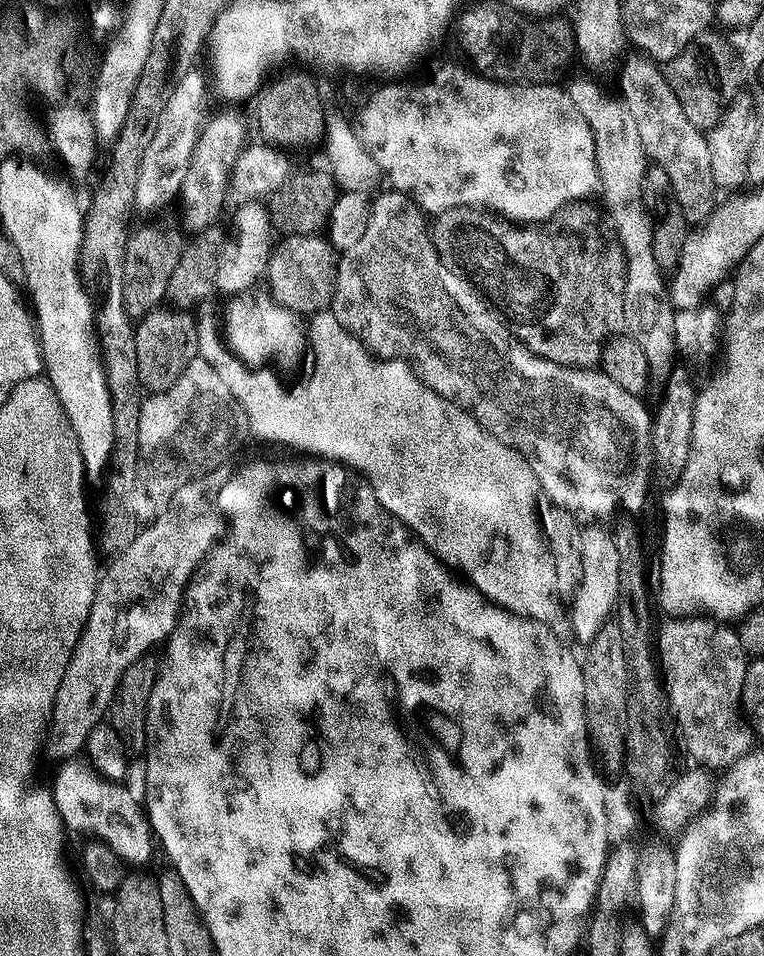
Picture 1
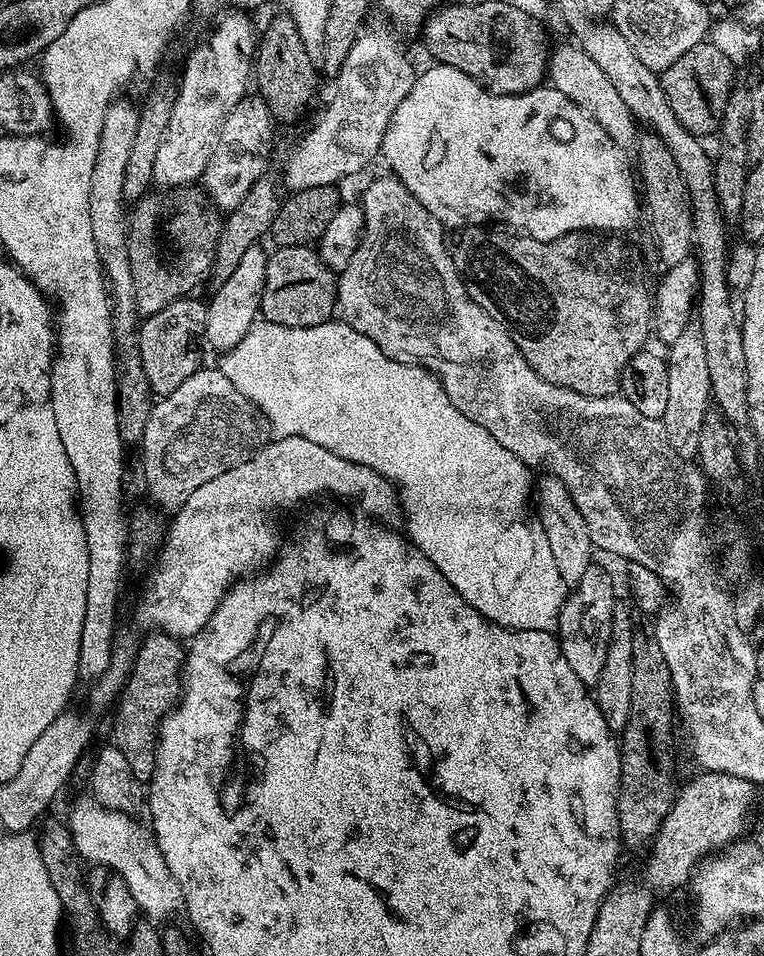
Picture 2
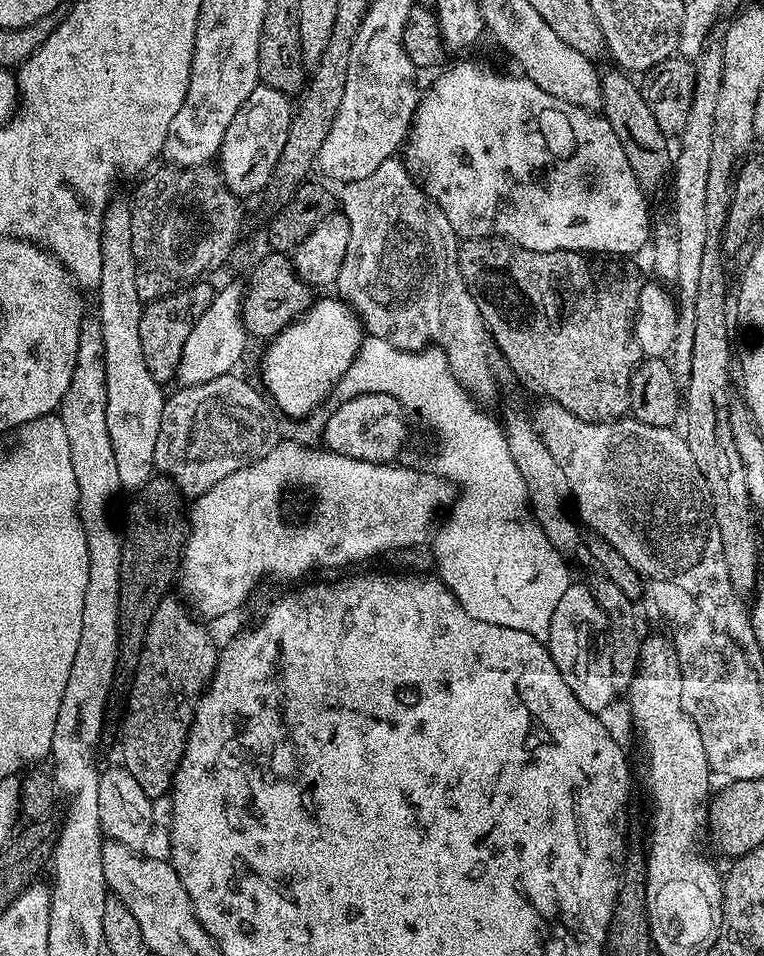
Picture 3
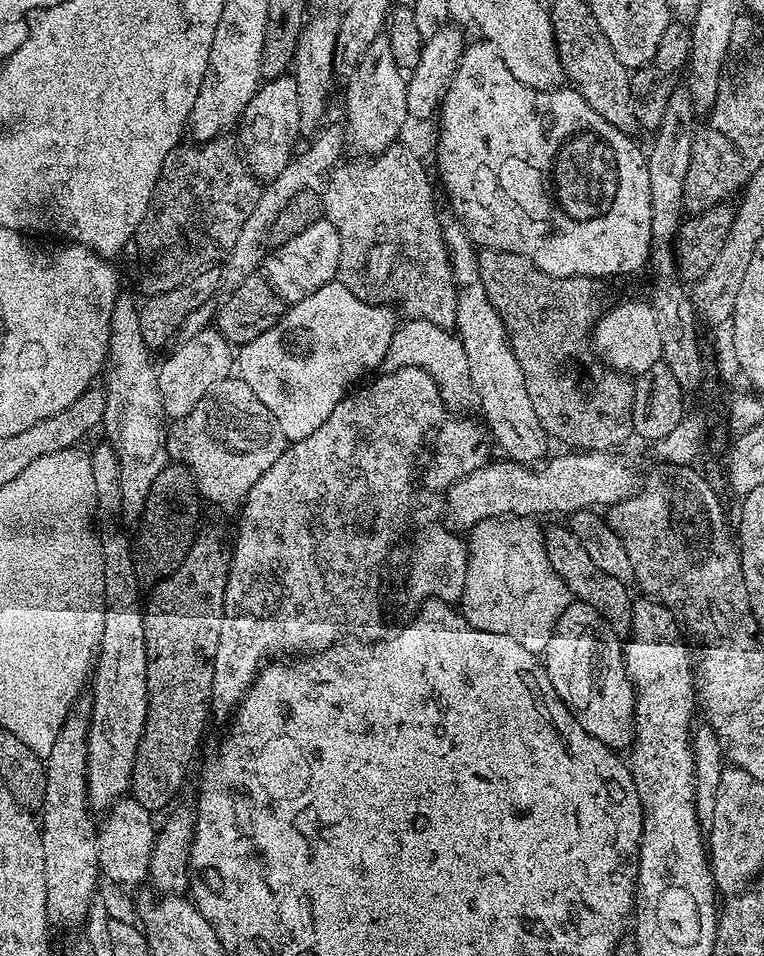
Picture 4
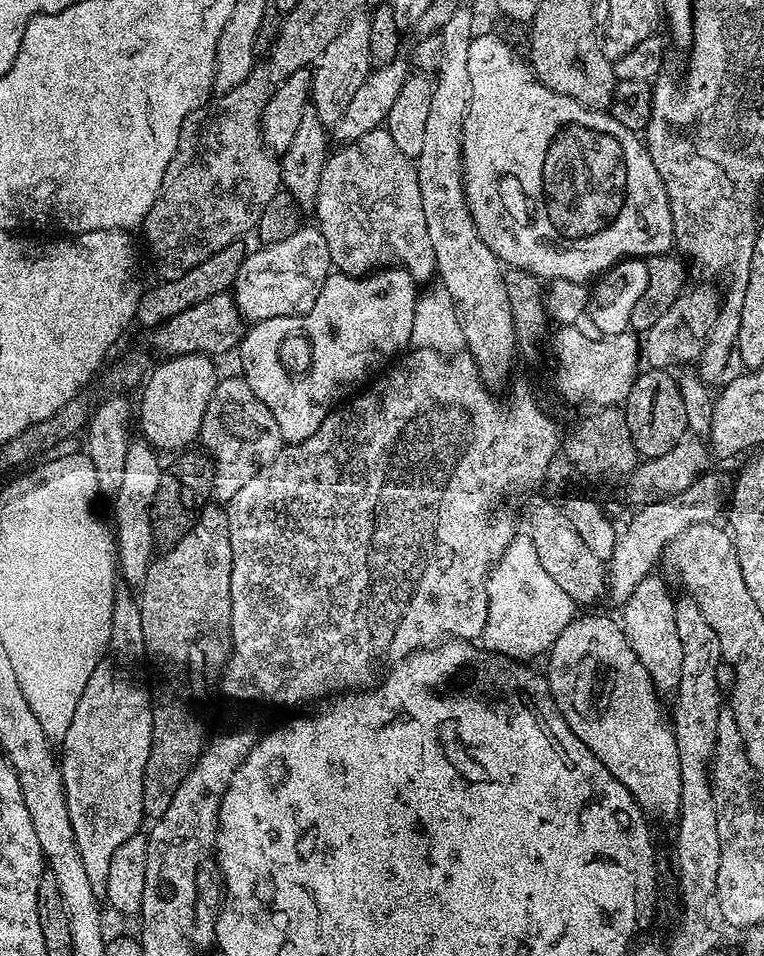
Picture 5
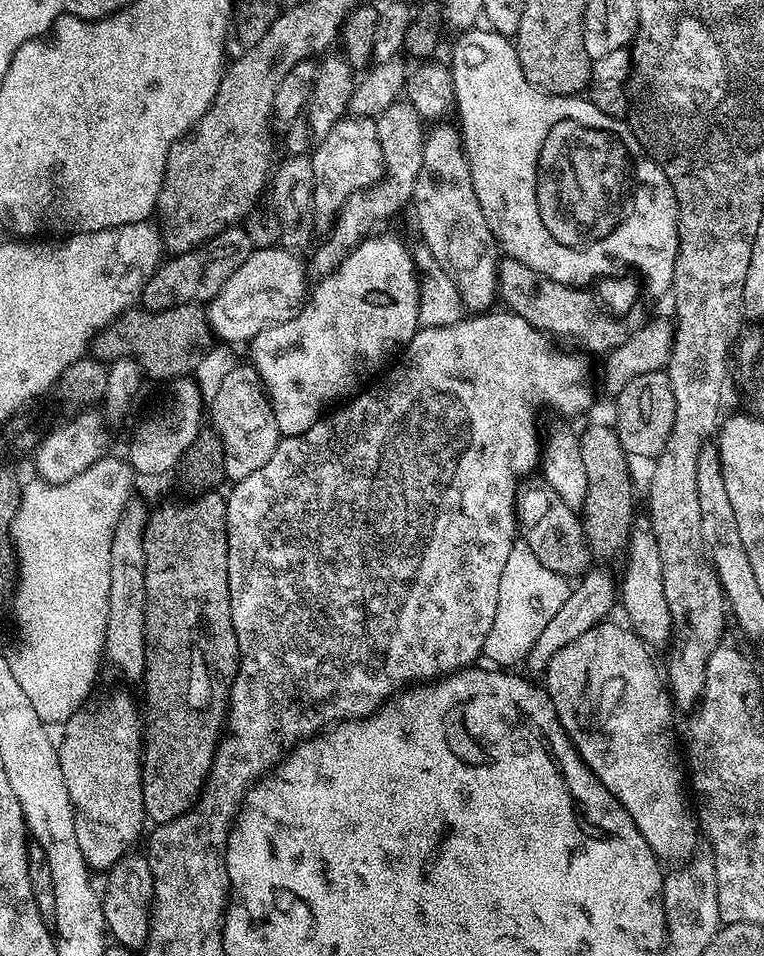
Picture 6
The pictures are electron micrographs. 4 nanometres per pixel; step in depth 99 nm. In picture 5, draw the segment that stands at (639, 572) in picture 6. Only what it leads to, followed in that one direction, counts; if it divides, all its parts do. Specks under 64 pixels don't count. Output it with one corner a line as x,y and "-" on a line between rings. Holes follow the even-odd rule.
649,574
634,586
634,594
626,598
618,623
624,629
626,642
630,642
630,650
634,650
638,662
646,666
656,691
667,694
675,690
682,676
682,641
678,639
678,626
674,622
674,596
668,593
667,582
656,575

